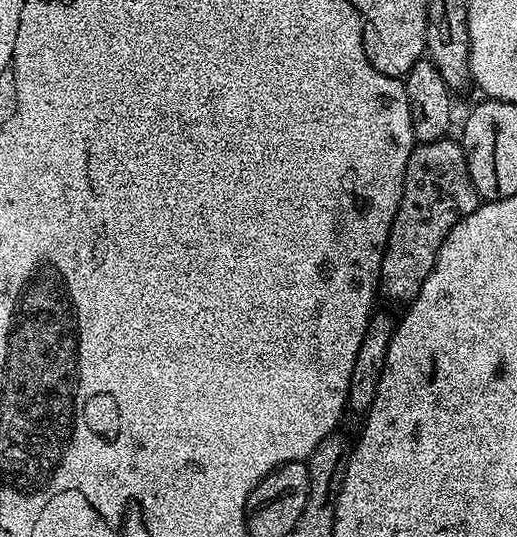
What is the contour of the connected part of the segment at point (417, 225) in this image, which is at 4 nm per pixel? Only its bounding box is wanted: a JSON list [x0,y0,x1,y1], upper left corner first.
[379,140,481,303]

